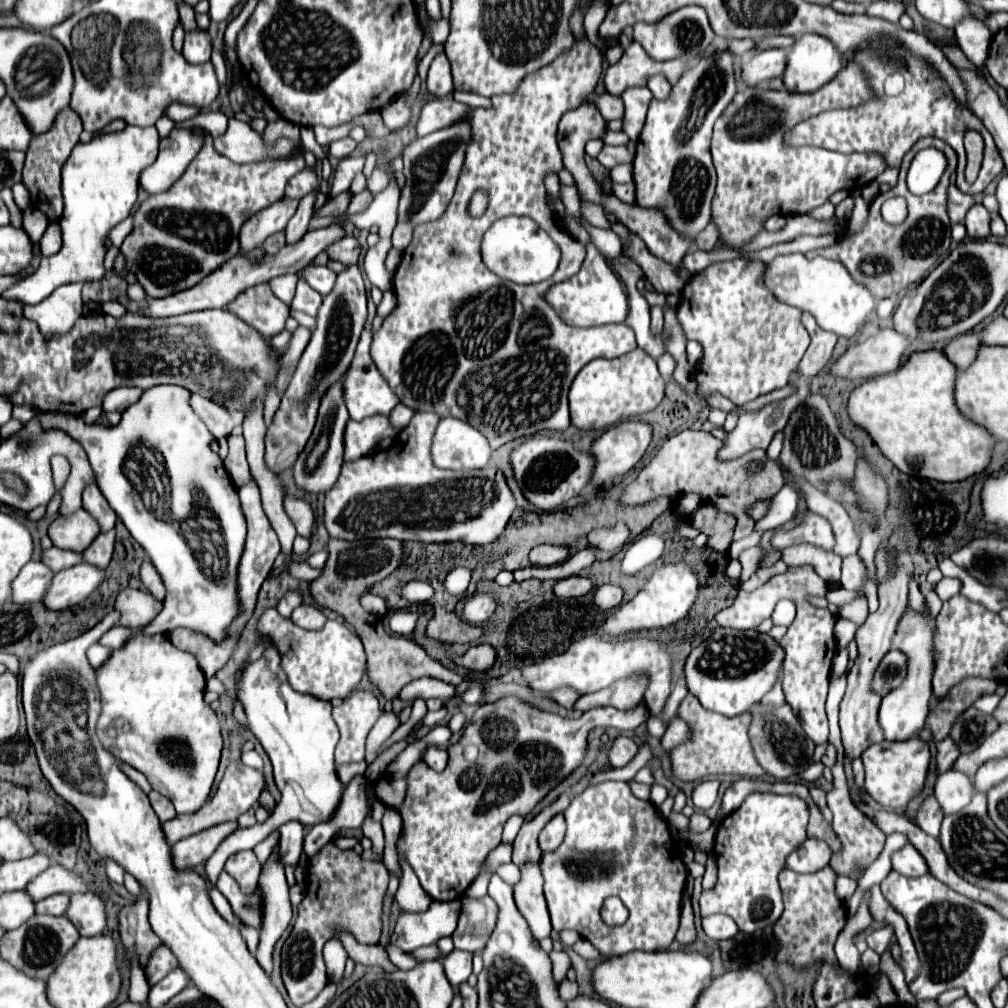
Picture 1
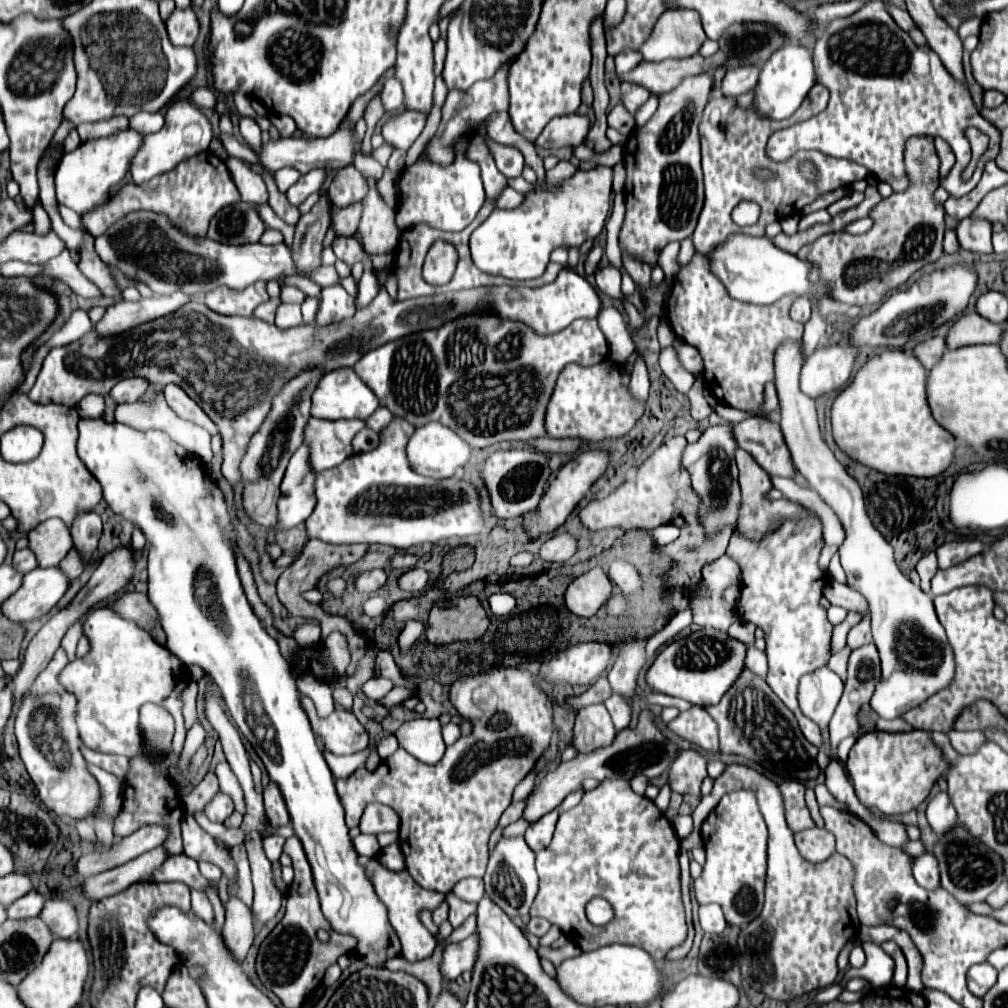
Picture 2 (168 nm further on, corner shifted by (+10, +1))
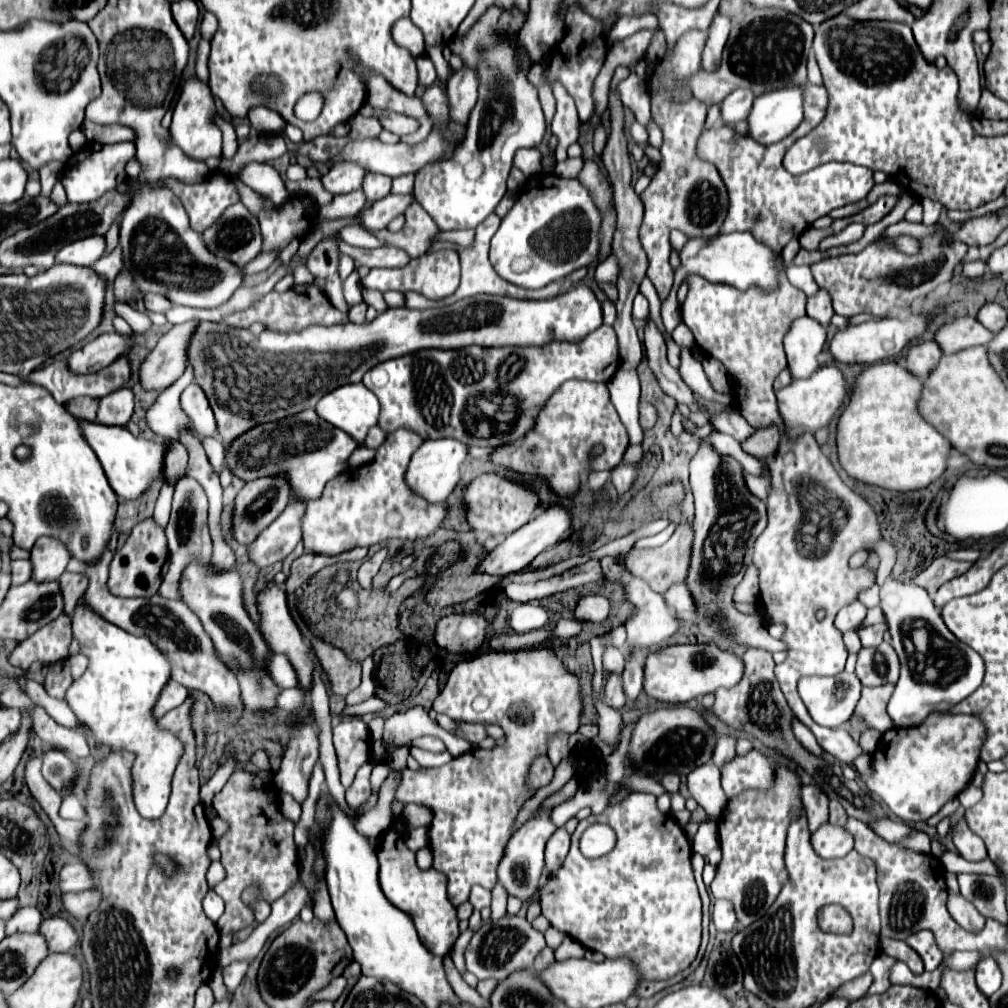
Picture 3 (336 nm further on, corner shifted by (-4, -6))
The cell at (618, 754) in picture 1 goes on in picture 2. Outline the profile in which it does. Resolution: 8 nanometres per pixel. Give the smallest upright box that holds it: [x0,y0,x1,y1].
[574,705,618,753]

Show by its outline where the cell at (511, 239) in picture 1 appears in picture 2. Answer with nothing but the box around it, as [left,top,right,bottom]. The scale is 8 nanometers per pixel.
[470,167,612,281]

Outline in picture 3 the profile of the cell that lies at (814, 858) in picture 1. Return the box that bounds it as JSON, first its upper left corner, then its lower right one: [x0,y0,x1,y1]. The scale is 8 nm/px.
[812,822,854,858]

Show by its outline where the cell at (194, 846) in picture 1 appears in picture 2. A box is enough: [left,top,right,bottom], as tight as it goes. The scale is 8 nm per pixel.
[84,847,170,899]

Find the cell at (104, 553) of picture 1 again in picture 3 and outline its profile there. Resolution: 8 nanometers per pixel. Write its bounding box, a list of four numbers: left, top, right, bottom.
[58,572,88,614]

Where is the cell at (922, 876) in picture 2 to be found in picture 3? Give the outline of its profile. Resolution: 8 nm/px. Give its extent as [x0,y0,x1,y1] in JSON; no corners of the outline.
[948,896,986,932]

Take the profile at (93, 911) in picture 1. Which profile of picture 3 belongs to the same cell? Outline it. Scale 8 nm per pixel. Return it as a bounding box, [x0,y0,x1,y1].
[40,916,78,952]

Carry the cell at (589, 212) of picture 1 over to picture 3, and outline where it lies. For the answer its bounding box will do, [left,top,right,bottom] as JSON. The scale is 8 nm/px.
[556,158,582,178]

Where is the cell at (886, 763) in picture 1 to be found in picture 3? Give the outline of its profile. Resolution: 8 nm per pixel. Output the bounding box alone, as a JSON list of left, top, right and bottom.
[866,710,986,822]

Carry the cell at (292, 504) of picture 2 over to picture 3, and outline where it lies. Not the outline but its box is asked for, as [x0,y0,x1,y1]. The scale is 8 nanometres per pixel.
[248,500,306,568]

